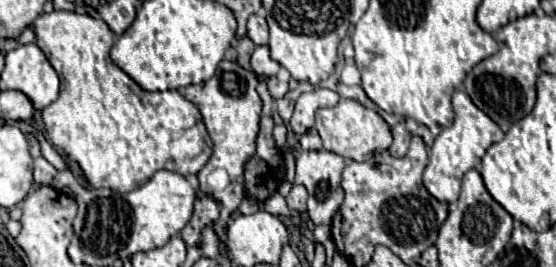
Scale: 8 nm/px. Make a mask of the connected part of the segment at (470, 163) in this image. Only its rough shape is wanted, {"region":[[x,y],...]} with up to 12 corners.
{"region":[[465,91],[455,121],[435,137],[425,189],[459,197],[461,177],[481,161],[499,125]]}

